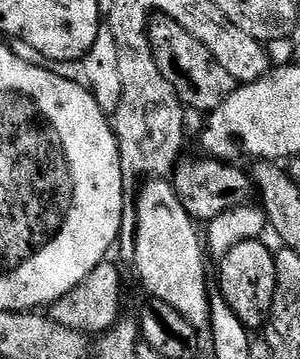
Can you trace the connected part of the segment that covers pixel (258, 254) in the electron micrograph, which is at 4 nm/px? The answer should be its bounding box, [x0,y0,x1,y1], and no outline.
[218,240,276,331]

